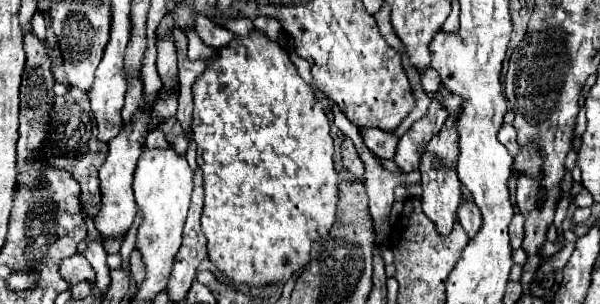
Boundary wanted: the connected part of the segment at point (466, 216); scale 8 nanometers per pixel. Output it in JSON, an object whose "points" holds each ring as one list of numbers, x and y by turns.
{"points":[[464,201,460,205,460,209,458,209,458,217,460,217,460,225,466,229,468,237,472,239,474,233,478,233,478,229,482,227,482,213,480,213,480,209,474,203]]}

